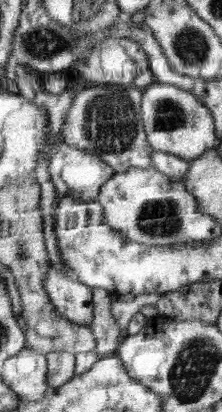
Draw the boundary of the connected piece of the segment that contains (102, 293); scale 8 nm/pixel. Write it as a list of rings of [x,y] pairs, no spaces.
[[[96,288],[93,290],[95,313],[92,322],[87,327],[90,327],[96,336],[98,348],[94,351],[101,357],[115,356],[120,346],[122,329],[112,317],[114,298],[105,289]]]

